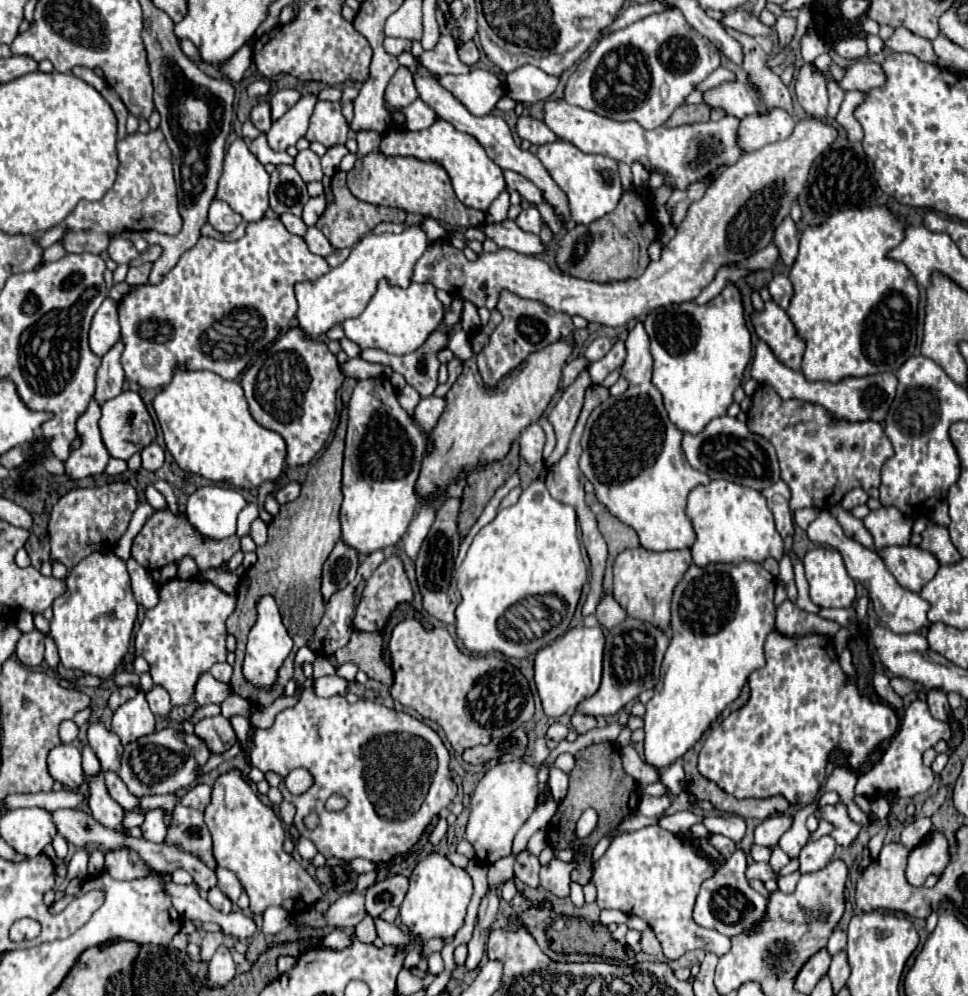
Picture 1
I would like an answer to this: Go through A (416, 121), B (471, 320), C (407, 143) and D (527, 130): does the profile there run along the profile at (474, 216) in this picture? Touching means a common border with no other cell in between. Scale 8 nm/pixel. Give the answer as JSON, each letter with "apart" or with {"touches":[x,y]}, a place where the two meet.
{"A":"apart","B":"apart","C":{"touches":[443,169]},"D":"apart"}

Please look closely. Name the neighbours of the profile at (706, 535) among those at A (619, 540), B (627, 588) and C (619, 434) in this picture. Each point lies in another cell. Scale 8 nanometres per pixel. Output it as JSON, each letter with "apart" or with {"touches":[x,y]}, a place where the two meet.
{"A":"apart","B":{"touches":[691,555]},"C":{"touches":[687,516]}}

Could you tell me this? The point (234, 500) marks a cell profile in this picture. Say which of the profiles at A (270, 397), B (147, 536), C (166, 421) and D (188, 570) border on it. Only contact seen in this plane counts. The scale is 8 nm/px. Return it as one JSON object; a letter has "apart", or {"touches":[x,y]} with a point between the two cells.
{"A":"apart","B":{"touches":[201,533]},"C":{"touches":[228,485]},"D":"apart"}

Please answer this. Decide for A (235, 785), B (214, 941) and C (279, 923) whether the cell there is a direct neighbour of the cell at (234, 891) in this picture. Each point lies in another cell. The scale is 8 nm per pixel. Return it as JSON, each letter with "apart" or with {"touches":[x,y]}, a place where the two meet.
{"A":{"touches":[233,873]},"B":"apart","C":"apart"}

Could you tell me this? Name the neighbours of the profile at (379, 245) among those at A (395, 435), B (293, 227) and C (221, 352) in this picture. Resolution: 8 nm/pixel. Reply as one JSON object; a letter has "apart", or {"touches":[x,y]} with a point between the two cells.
{"A":"apart","B":"apart","C":{"touches":[294,293]}}

